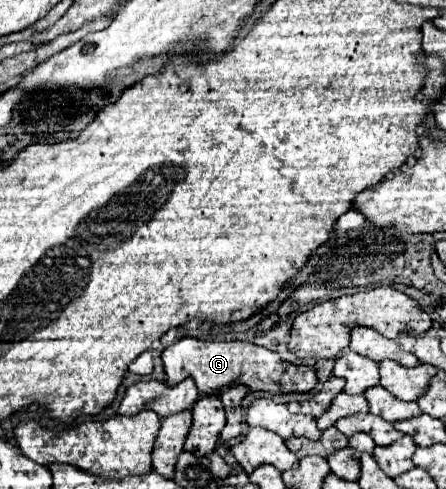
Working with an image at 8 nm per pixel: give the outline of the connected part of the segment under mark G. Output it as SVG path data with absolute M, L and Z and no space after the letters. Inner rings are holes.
M181 337L163 351L167 383L177 385L185 377L193 377L201 393L219 393L223 387L239 381L251 391L267 393L307 393L317 385L317 371L307 365L283 361L279 353L259 347L249 341L209 341L197 337Z

